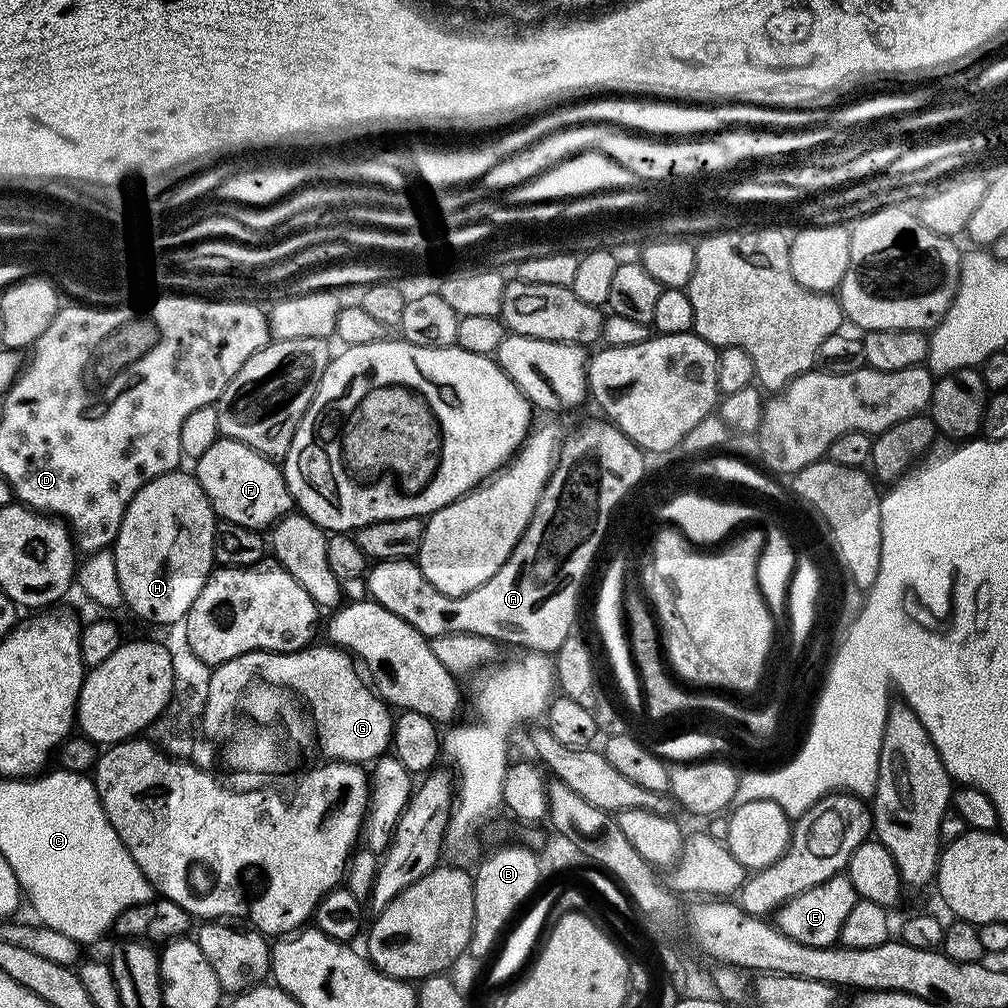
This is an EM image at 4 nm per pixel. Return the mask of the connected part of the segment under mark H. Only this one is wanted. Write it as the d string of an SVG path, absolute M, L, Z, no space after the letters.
M184 470L162 474L134 494L120 523L114 545L118 586L121 587L123 603L134 615L153 620L156 624L179 625L183 621L190 606L194 606L194 598L198 598L206 578L214 570L212 551L217 519L212 503L206 498L195 475L188 473L187 476Z

